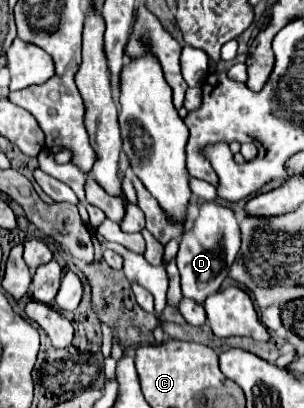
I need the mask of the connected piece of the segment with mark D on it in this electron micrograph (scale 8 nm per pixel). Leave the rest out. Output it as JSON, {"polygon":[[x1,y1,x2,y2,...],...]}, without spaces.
{"polygon":[[204,202,192,228,182,234,180,250,176,254,178,270,182,276,182,294,186,298,194,298,196,302,204,302,210,294,218,292,238,250,240,250,240,228,234,212,220,202]]}

